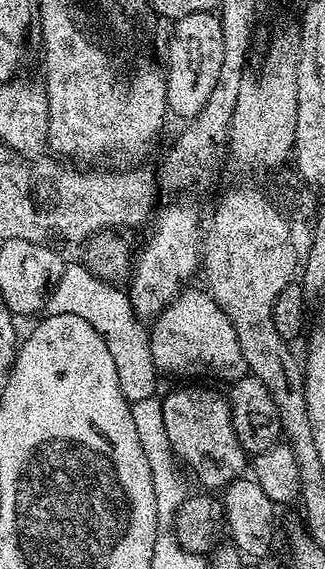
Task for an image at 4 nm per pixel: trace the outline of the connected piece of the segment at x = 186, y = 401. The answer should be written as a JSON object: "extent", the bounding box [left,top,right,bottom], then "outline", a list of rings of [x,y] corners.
{"extent":[162,383,247,491],"outline":[[[185,383],[182,385],[185,385],[182,387],[182,389],[171,390],[169,394],[167,394],[166,396],[164,395],[162,400],[163,418],[167,427],[167,436],[170,440],[170,445],[173,448],[173,454],[176,457],[177,461],[180,462],[180,464],[184,466],[186,470],[188,470],[187,468],[189,468],[190,471],[193,472],[193,477],[195,480],[198,481],[199,484],[206,485],[206,487],[209,488],[206,490],[209,491],[224,490],[226,485],[230,485],[231,482],[233,482],[237,477],[242,476],[242,474],[244,474],[247,469],[246,451],[244,447],[242,447],[242,445],[239,443],[239,439],[235,435],[235,427],[233,426],[233,406],[231,404],[230,398],[226,396],[226,394],[224,397],[224,395],[221,394],[219,390],[212,389],[212,387],[209,386],[212,384],[209,383]]]}

